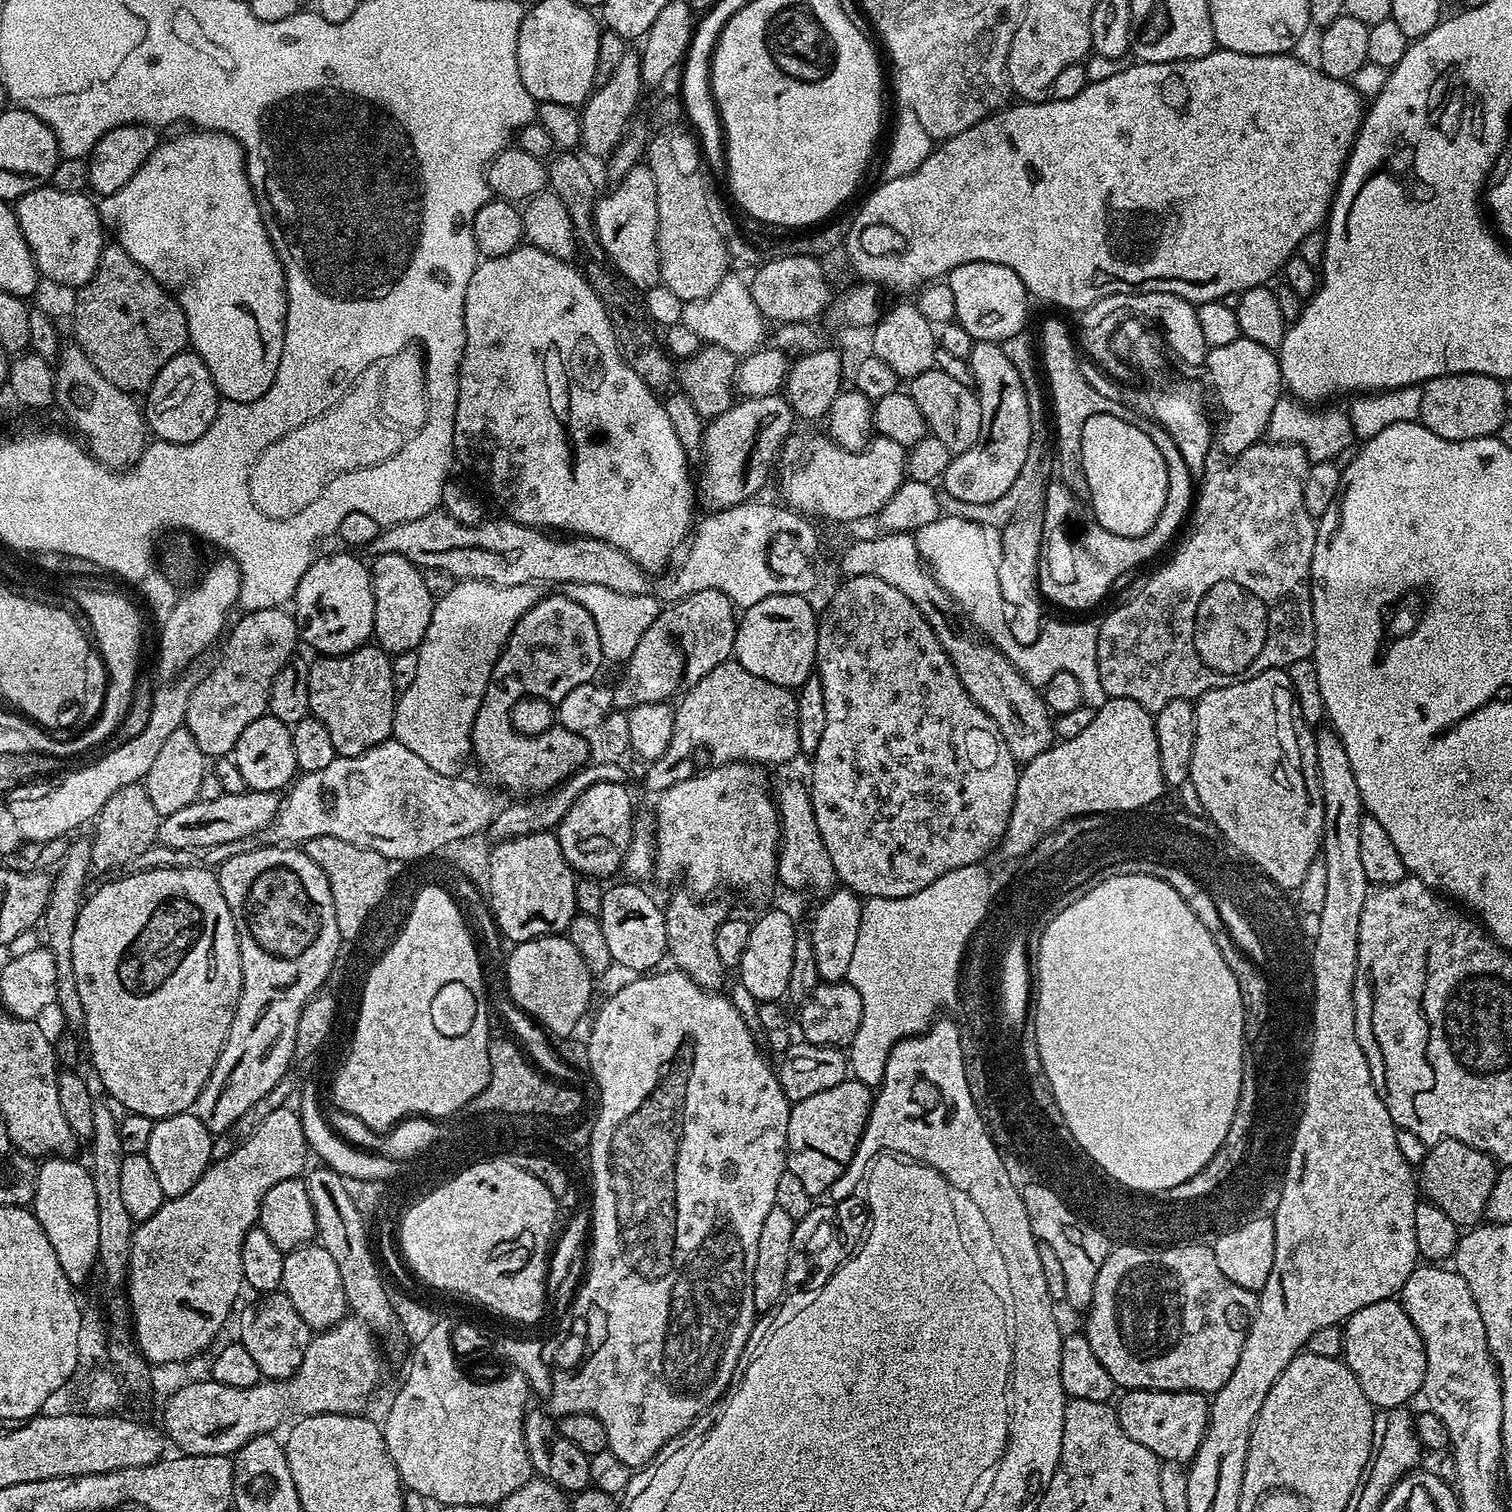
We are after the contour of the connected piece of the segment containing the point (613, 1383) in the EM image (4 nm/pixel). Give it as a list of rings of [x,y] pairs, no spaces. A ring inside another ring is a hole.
[[[656,970],[651,974],[640,974],[629,984],[624,984],[600,1009],[591,1017],[592,1033],[588,1036],[588,1064],[592,1067],[592,1076],[596,1079],[595,1087],[604,1093],[604,1113],[600,1117],[599,1127],[596,1128],[595,1135],[595,1174],[596,1174],[596,1212],[594,1219],[596,1223],[596,1232],[590,1237],[590,1251],[587,1253],[587,1269],[583,1278],[583,1283],[576,1293],[576,1297],[580,1299],[580,1304],[584,1306],[598,1306],[598,1308],[606,1308],[604,1314],[608,1316],[610,1322],[610,1336],[608,1342],[604,1346],[604,1350],[592,1360],[590,1366],[600,1366],[602,1362],[602,1374],[598,1370],[598,1374],[582,1374],[580,1378],[572,1380],[570,1376],[562,1376],[562,1380],[558,1378],[558,1386],[554,1390],[551,1401],[546,1405],[547,1411],[553,1417],[561,1418],[572,1414],[588,1414],[602,1424],[606,1430],[606,1438],[608,1439],[607,1451],[614,1454],[614,1458],[626,1462],[626,1466],[633,1470],[639,1470],[645,1466],[651,1465],[652,1460],[675,1436],[680,1436],[688,1427],[692,1428],[697,1420],[705,1411],[716,1404],[725,1393],[728,1392],[730,1385],[733,1383],[734,1377],[737,1375],[738,1369],[742,1364],[742,1357],[745,1355],[745,1348],[748,1345],[751,1330],[757,1324],[758,1313],[754,1306],[754,1294],[752,1293],[752,1275],[754,1274],[754,1258],[758,1258],[758,1238],[762,1235],[762,1221],[766,1219],[766,1214],[770,1214],[770,1210],[776,1207],[776,1191],[778,1190],[778,1178],[782,1178],[782,1174],[786,1171],[786,1161],[788,1159],[788,1123],[790,1122],[790,1114],[792,1109],[790,1102],[786,1098],[786,1094],[780,1085],[780,1078],[775,1067],[772,1068],[764,1061],[764,1056],[760,1053],[757,1037],[746,1028],[746,1022],[742,1022],[742,1014],[738,1010],[734,1010],[731,1000],[727,995],[720,992],[708,992],[702,986],[698,986],[685,972],[679,970],[671,970],[672,972],[664,972],[665,970]],[[562,1382],[574,1382],[576,1386],[560,1386]]]

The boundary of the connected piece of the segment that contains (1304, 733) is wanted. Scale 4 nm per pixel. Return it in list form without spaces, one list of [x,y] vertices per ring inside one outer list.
[[[1271,668],[1246,682],[1222,686],[1202,694],[1195,701],[1196,737],[1194,758],[1190,758],[1191,791],[1198,798],[1203,815],[1216,827],[1226,828],[1252,859],[1260,861],[1275,880],[1302,884],[1310,862],[1321,855],[1324,842],[1324,803],[1316,773],[1316,741],[1309,725],[1298,722],[1296,696],[1283,668]]]

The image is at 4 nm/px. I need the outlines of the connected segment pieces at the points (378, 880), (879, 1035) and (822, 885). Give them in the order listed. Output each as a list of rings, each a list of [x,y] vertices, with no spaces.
[[[329,836],[305,840],[302,850],[310,858],[310,862],[317,864],[322,874],[326,874],[326,882],[330,882],[330,894],[334,898],[334,919],[338,921],[341,941],[355,941],[367,916],[389,893],[389,860],[374,850],[353,846],[351,842],[342,842],[342,838]]]
[[[979,863],[955,868],[918,890],[918,894],[906,898],[869,896],[863,901],[858,943],[854,946],[846,977],[847,983],[858,990],[858,998],[862,998],[862,1022],[858,1034],[854,1034],[851,1044],[847,1045],[846,1055],[851,1075],[867,1088],[879,1089],[884,1080],[886,1058],[890,1058],[890,1050],[899,1040],[927,1032],[942,1010],[942,1002],[951,1005],[956,1000],[956,979],[959,981],[962,976],[968,939],[977,935],[973,924],[984,914],[988,897],[989,869],[984,867]]]
[[[788,780],[777,792],[774,803],[780,817],[780,851],[776,858],[776,880],[788,888],[813,888],[819,894],[827,894],[837,887],[834,862],[826,854],[826,842],[818,834],[818,822],[812,809],[812,794],[807,783]]]

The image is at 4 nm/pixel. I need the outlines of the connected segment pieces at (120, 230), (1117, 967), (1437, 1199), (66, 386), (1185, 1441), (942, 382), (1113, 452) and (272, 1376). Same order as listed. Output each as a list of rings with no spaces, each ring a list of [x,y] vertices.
[[[192,130],[189,136],[180,136],[177,140],[168,140],[157,143],[156,148],[146,158],[146,162],[114,194],[103,197],[99,201],[100,220],[104,226],[110,227],[116,231],[114,236],[115,243],[151,274],[158,283],[170,292],[182,306],[186,314],[186,326],[188,327],[188,342],[191,351],[206,362],[206,370],[210,370],[210,378],[214,378],[216,391],[220,393],[225,400],[237,400],[245,404],[251,400],[257,400],[274,382],[278,374],[278,362],[282,358],[282,346],[284,345],[284,327],[286,326],[286,310],[288,309],[288,295],[284,285],[284,267],[280,264],[278,254],[272,245],[272,239],[268,236],[268,231],[264,225],[264,219],[260,213],[260,207],[256,201],[256,195],[252,189],[252,183],[248,180],[248,165],[244,162],[244,147],[232,136],[227,136],[224,132],[206,132],[203,130]]]
[[[1110,876],[1101,884],[1092,884],[1084,897],[1053,918],[1042,955],[1034,961],[1034,1043],[1038,1046],[1043,1079],[1048,1080],[1062,1118],[1082,1150],[1127,1189],[1167,1187],[1185,1176],[1198,1174],[1214,1158],[1226,1138],[1226,1130],[1230,1130],[1230,1122],[1234,1122],[1234,1110],[1242,1090],[1246,1005],[1242,994],[1238,994],[1238,982],[1234,982],[1230,966],[1226,966],[1226,958],[1222,958],[1222,950],[1214,946],[1213,929],[1207,923],[1204,925],[1196,914],[1197,909],[1190,906],[1176,906],[1174,912],[1164,912],[1156,904],[1156,898],[1132,898],[1132,890],[1122,890],[1122,876]]]
[[[1443,1140],[1431,1145],[1426,1158],[1418,1165],[1418,1188],[1423,1199],[1429,1204],[1438,1206],[1438,1210],[1444,1211],[1450,1218],[1450,1222],[1454,1222],[1457,1228],[1471,1230],[1485,1219],[1486,1202],[1490,1198],[1490,1190],[1494,1190],[1497,1171],[1497,1161],[1482,1150],[1474,1146],[1466,1146],[1466,1142]]]
[[[75,342],[61,347],[54,363],[56,374],[55,407],[68,415],[68,420],[84,435],[87,451],[100,464],[113,470],[127,470],[140,459],[146,447],[146,421],[137,397],[114,386],[86,358]]]
[[[1134,1388],[1123,1393],[1120,1404],[1115,1405],[1116,1417],[1134,1438],[1142,1442],[1160,1461],[1173,1460],[1187,1465],[1196,1457],[1198,1446],[1208,1428],[1209,1401],[1202,1392],[1167,1392],[1157,1388]]]
[[[934,367],[907,381],[906,391],[910,398],[914,398],[918,410],[922,410],[930,435],[943,442],[946,450],[954,454],[965,452],[978,442],[982,434],[982,406],[969,385],[957,382],[953,376],[946,374],[946,370]]]
[[[1094,414],[1086,418],[1082,438],[1078,441],[1078,468],[1086,474],[1090,510],[1097,522],[1106,526],[1110,534],[1138,538],[1152,529],[1154,522],[1158,522],[1158,514],[1162,514],[1162,506],[1166,506],[1166,490],[1170,486],[1166,462],[1158,446],[1154,446],[1138,426],[1117,420],[1114,427],[1120,436],[1112,436],[1110,429],[1103,428],[1103,424],[1112,423],[1110,414]]]
[[[282,1290],[269,1292],[256,1298],[240,1312],[240,1336],[238,1343],[246,1350],[257,1364],[261,1377],[269,1380],[286,1380],[295,1374],[304,1361],[304,1351],[312,1340],[313,1329],[302,1322],[302,1314],[294,1310],[294,1302]]]

